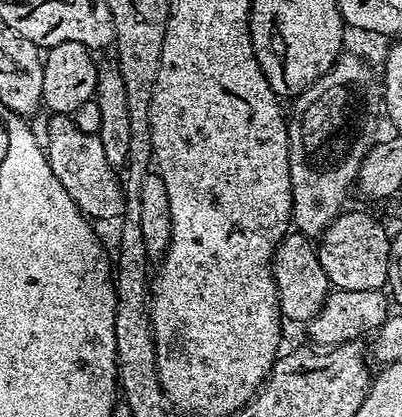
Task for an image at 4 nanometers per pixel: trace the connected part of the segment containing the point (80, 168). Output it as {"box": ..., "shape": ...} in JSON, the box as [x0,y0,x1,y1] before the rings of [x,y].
{"box":[44,113,124,219],"shape":[[[51,113],[46,126],[44,149],[56,180],[64,184],[64,188],[87,219],[117,219],[124,210],[122,183],[119,175],[114,175],[117,174],[115,167],[108,164],[108,158],[104,156],[104,144],[97,134],[80,132],[80,128],[76,128],[74,119],[69,114]]]}

